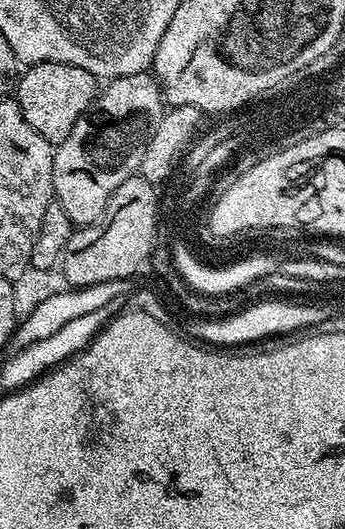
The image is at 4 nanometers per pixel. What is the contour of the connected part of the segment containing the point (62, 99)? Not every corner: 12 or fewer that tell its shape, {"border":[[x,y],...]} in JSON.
{"border":[[35,63],[16,98],[52,144],[98,98],[100,80],[76,65]]}

